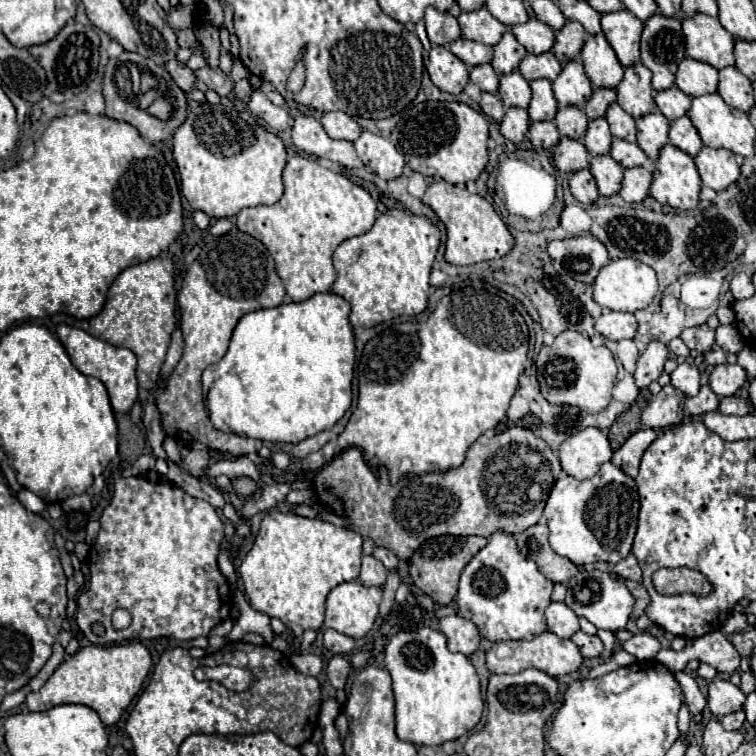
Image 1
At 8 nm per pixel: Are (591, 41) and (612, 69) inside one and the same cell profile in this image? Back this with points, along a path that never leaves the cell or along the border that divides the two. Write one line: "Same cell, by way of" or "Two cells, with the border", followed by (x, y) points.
Same cell, by way of (595, 62)

